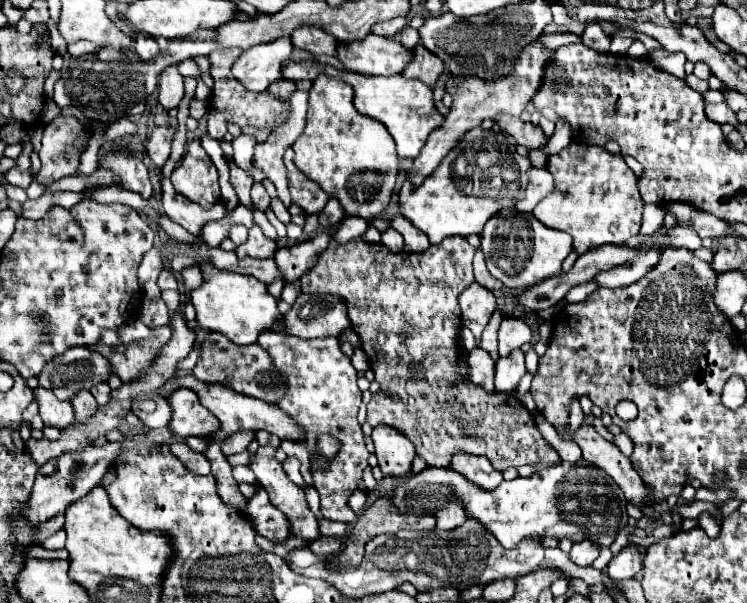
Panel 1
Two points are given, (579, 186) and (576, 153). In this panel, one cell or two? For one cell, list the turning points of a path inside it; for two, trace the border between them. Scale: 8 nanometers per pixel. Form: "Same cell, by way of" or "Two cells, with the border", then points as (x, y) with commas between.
Same cell, by way of (569, 181)

